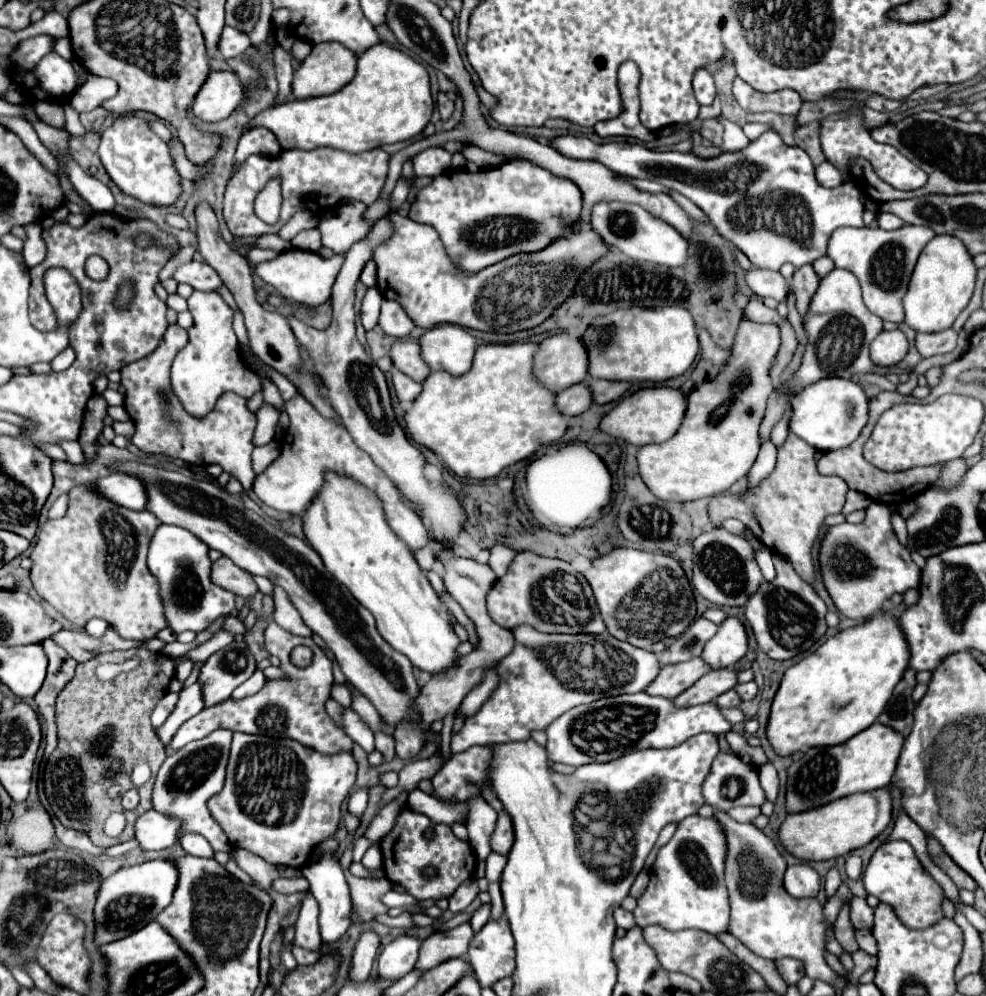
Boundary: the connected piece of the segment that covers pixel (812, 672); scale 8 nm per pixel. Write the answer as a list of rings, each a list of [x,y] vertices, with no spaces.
[[[878,612],[866,622],[846,628],[838,632],[836,636],[828,638],[814,654],[790,666],[782,678],[782,684],[774,696],[772,714],[766,728],[766,734],[774,752],[780,756],[788,756],[812,746],[842,744],[854,734],[866,730],[878,720],[880,712],[892,698],[892,692],[896,684],[902,680],[908,666],[910,666],[908,640],[898,620],[888,612]]]

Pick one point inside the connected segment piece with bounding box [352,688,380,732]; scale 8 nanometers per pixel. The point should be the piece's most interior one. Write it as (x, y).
(361, 704)

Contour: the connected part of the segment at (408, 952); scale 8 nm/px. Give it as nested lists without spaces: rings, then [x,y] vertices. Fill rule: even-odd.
[[[400,936],[390,942],[378,956],[378,978],[398,980],[404,978],[416,962],[420,940],[412,936]]]

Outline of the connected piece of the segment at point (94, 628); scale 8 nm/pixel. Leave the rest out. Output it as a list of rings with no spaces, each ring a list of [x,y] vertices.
[[[92,618],[88,624],[86,624],[86,628],[84,628],[90,636],[104,636],[104,632],[108,630],[108,624],[104,622],[104,620],[100,620],[100,618]]]

